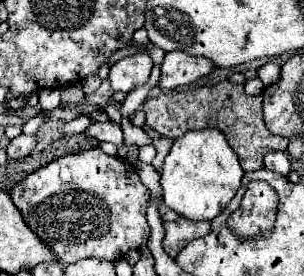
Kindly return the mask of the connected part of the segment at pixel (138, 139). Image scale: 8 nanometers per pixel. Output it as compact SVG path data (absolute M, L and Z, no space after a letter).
M123 119L121 121L121 127L123 127L123 139L125 139L125 145L147 145L151 143L151 137L145 133L143 127L135 127L131 123L131 119Z

